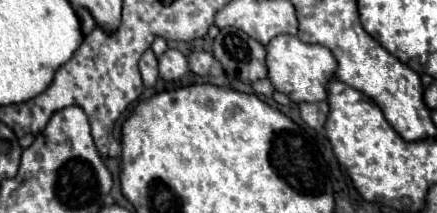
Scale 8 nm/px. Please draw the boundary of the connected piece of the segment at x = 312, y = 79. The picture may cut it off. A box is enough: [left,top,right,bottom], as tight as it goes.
[267,36,337,102]

